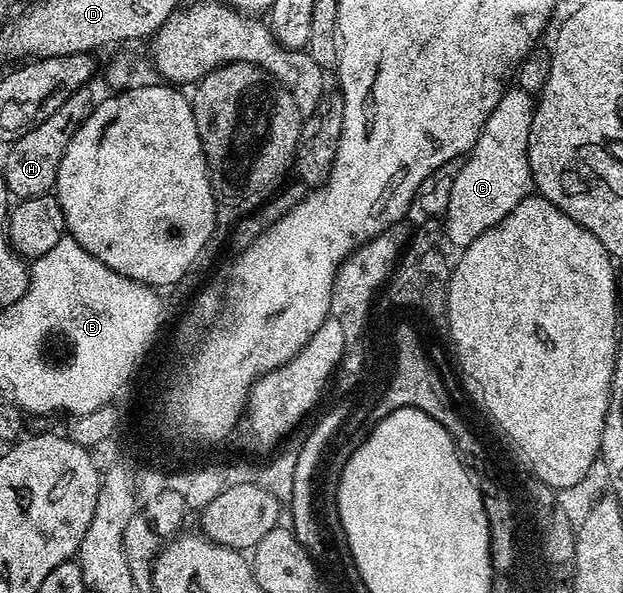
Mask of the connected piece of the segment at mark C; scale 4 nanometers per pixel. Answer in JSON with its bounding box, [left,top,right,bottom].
[445,86,535,250]

